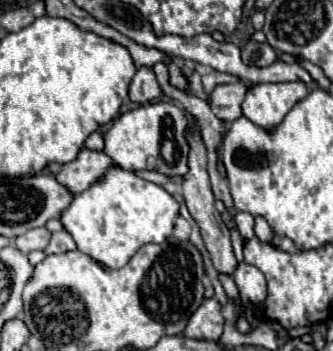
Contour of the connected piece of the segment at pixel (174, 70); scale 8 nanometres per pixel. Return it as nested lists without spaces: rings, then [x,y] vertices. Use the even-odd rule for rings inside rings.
[[[170,63],[170,65],[168,65],[168,71],[170,71],[170,83],[172,83],[174,87],[182,89],[182,91],[188,91],[186,81],[184,81],[184,77],[180,75],[180,67],[178,67],[176,63]]]

